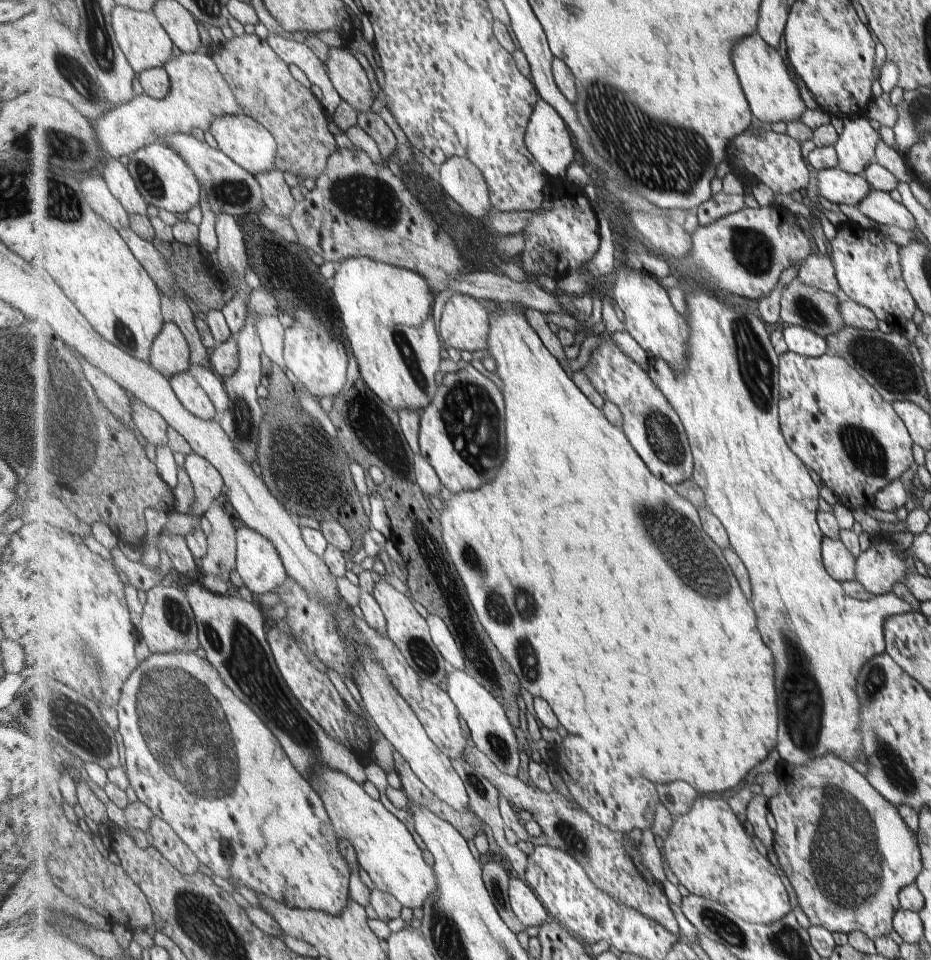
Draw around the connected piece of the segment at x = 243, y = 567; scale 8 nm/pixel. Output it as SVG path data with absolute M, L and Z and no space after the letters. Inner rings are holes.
M245 524L237 529L236 572L255 594L275 592L290 577L275 543Z

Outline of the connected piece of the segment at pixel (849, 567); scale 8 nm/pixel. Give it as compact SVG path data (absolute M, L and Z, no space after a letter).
M824 537L822 548L824 564L827 572L835 580L842 582L857 581L858 557L849 552L843 540Z

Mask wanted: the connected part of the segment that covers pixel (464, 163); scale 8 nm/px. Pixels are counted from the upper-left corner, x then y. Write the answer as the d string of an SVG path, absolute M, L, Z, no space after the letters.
M447 158L447 162L440 166L438 174L437 186L465 212L483 221L488 212L493 212L491 186L487 186L486 175L470 158Z

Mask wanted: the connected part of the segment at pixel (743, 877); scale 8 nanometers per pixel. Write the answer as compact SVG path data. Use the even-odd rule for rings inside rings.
M699 795L687 814L673 817L673 828L663 841L665 862L690 894L720 902L747 922L773 924L791 914L794 900L751 838L748 824L741 824L727 800Z

